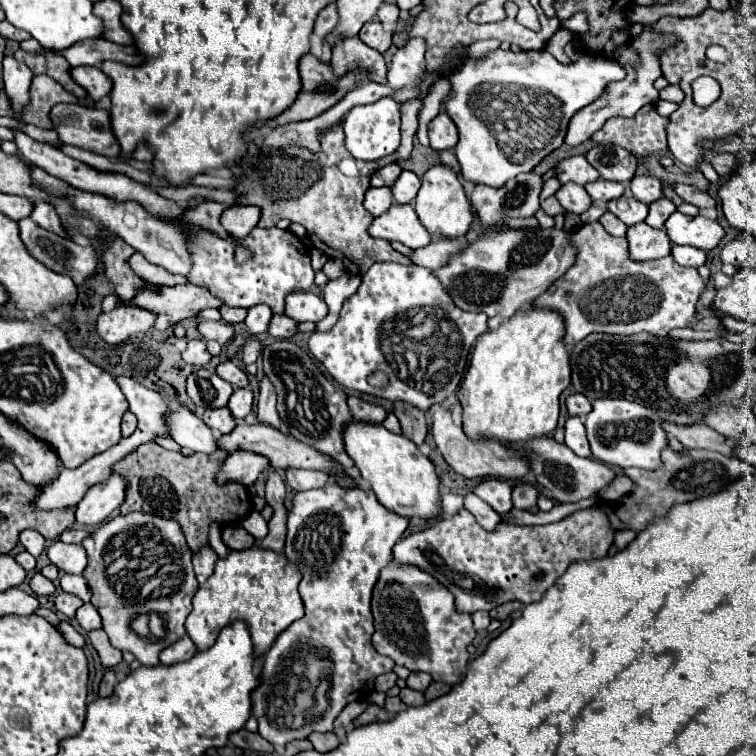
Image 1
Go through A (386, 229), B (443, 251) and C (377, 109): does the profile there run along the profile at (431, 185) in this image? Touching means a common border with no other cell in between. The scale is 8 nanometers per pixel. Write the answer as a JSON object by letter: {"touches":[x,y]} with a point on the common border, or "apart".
{"A":{"touches":[420,220]},"B":{"touches":[451,237]},"C":"apart"}

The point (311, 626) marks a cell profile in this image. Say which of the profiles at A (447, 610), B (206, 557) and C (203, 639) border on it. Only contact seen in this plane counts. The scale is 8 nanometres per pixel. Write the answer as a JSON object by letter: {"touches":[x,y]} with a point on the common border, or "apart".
{"A":{"touches":[373,618]},"B":"apart","C":{"touches":[300,598]}}

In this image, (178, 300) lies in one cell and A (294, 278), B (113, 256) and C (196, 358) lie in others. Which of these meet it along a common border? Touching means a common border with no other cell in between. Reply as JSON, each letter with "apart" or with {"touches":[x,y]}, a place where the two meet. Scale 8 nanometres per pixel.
{"A":{"touches":[208,290]},"B":{"touches":[137,290]},"C":"apart"}

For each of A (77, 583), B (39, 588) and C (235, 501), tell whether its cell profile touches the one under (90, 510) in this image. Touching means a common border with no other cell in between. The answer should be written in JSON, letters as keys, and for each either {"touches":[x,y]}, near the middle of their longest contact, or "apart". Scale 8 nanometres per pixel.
{"A":"apart","B":"apart","C":{"touches":[125,486]}}

